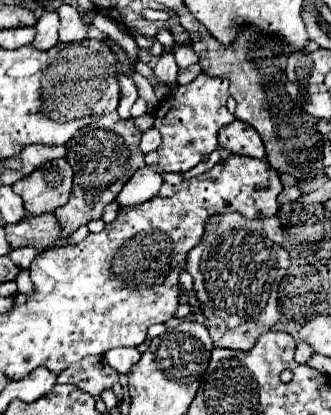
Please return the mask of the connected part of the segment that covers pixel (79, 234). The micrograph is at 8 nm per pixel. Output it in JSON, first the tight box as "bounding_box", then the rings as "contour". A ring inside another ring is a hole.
{"bounding_box":[52,225,90,248],"contour":[[[83,225],[83,226],[79,227],[69,237],[67,237],[65,239],[64,238],[59,239],[59,241],[57,241],[57,243],[53,244],[52,248],[66,246],[66,245],[76,245],[77,243],[80,243],[81,241],[83,241],[83,239],[85,239],[85,237],[87,237],[87,235],[89,233],[90,233],[90,231],[88,230],[87,225]]]}

